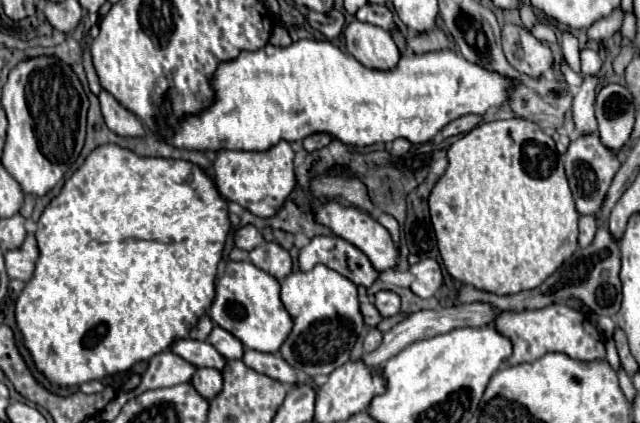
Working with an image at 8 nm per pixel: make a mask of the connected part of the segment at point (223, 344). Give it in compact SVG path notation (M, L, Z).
M216 325L214 331L210 333L208 343L214 345L214 349L216 349L222 357L226 357L228 361L242 359L242 355L244 355L244 345L242 345L232 333L224 331L224 329L218 327L218 325Z

